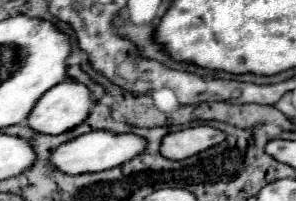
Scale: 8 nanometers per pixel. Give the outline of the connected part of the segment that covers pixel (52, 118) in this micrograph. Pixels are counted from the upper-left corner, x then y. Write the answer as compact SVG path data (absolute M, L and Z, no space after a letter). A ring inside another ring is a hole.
M66 78L66 82L54 86L54 90L44 94L42 102L34 106L28 126L42 134L62 134L82 124L92 112L94 104L96 98L92 98L92 92L86 84Z

